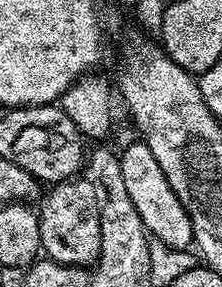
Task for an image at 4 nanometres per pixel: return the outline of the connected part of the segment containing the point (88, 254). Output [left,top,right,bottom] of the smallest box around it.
[37,176,100,267]

